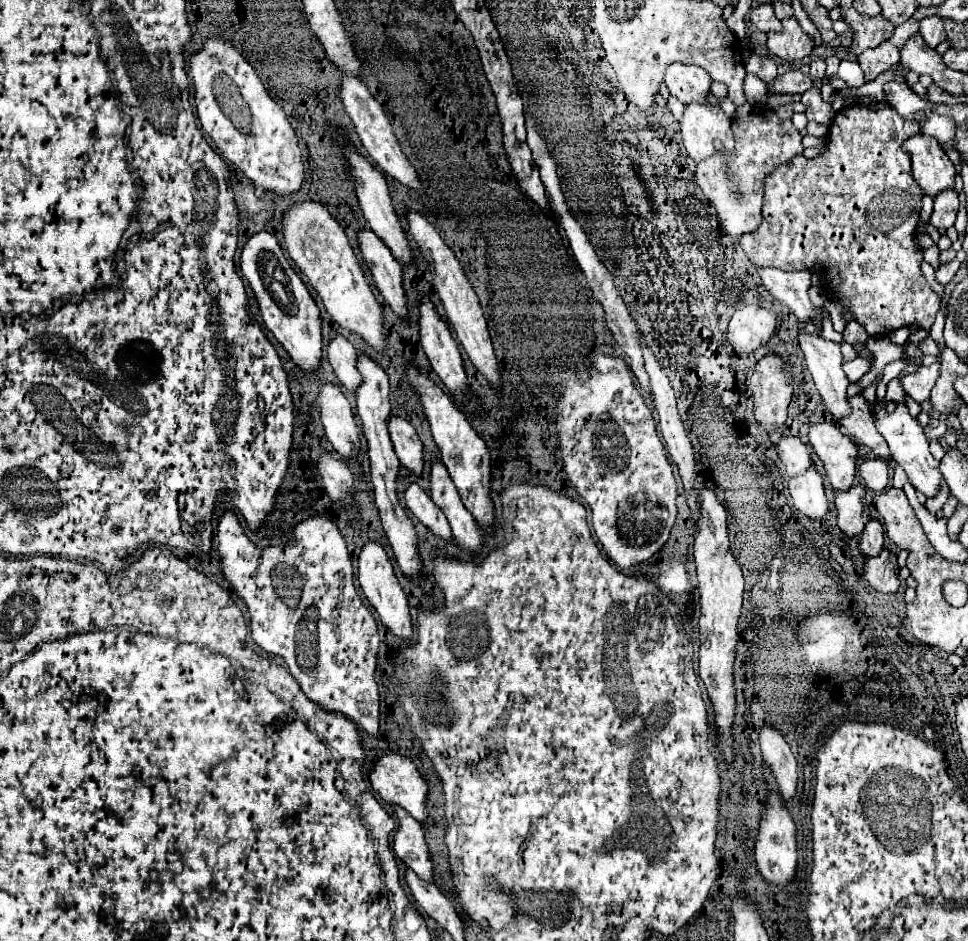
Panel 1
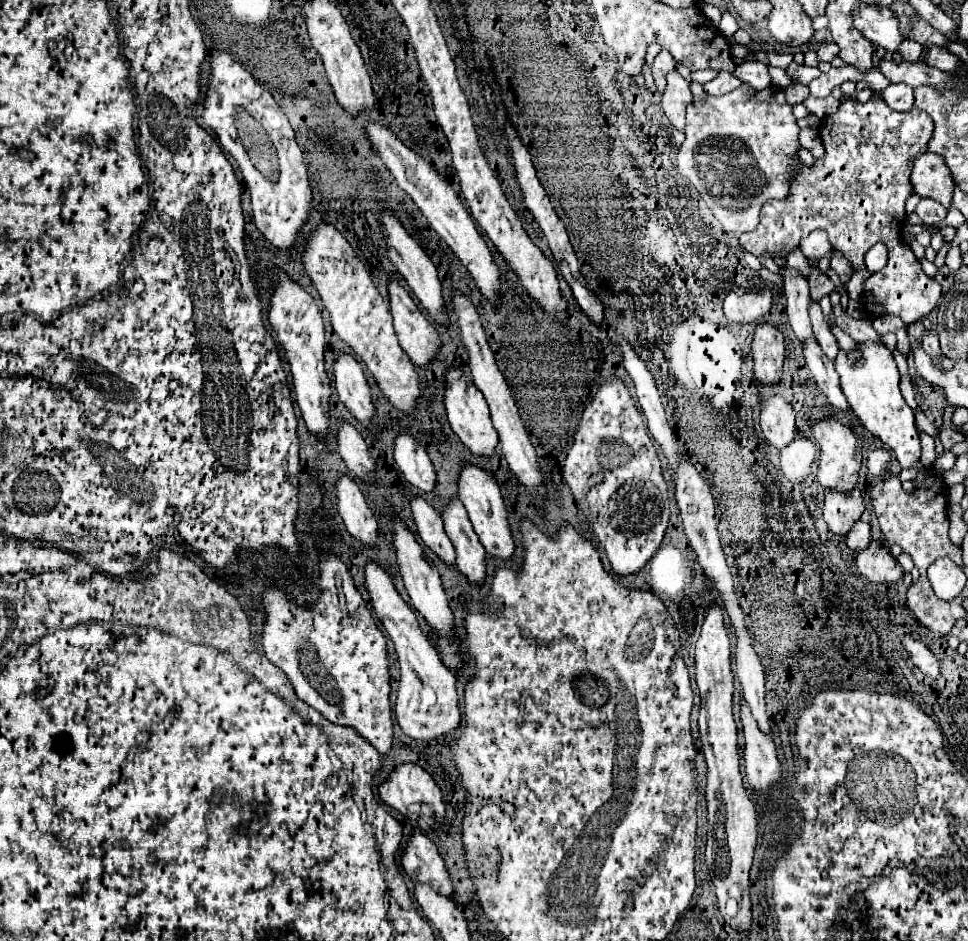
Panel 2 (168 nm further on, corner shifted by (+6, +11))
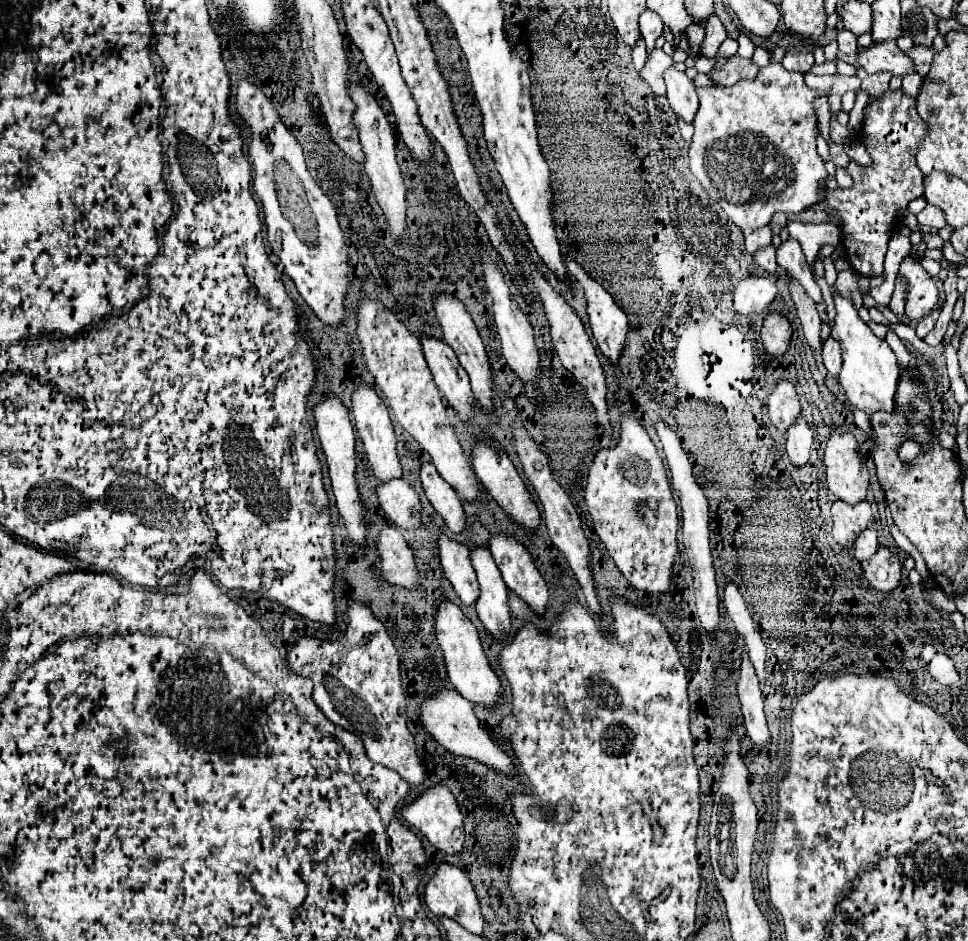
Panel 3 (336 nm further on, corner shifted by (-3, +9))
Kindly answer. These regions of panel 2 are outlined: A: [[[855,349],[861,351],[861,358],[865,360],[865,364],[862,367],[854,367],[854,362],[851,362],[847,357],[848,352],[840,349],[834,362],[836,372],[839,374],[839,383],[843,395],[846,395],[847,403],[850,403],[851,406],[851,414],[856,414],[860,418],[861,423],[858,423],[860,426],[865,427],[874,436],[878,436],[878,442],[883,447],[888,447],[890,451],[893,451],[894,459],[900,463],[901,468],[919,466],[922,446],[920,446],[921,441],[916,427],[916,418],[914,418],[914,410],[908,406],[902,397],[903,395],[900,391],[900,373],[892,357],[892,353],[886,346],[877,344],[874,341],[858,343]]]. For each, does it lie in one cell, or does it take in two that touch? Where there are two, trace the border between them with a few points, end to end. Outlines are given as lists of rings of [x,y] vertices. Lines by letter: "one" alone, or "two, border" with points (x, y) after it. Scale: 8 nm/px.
A: one

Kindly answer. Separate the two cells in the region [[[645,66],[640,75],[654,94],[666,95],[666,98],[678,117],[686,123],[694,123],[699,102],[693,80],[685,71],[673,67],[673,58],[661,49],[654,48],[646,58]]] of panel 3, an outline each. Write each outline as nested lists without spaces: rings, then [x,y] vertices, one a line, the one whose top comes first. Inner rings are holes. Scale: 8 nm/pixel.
[[[654,48],[650,51],[646,58],[645,66],[641,70],[640,75],[654,94],[659,96],[666,95],[666,85],[663,78],[663,73],[667,68],[673,67],[673,58],[667,56],[661,49]]]
[[[667,68],[663,73],[666,85],[666,98],[678,117],[686,123],[694,123],[699,102],[693,80],[689,79],[685,71]]]

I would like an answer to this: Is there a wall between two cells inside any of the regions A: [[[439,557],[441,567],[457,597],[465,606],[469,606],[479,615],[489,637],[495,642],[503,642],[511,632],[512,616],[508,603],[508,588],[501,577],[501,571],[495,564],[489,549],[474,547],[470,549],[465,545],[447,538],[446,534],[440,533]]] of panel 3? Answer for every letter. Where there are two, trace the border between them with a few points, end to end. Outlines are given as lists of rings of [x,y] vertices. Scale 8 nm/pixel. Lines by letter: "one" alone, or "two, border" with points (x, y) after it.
A: two, border (470, 549), (469, 558), (479, 588), (478, 597), (473, 607)

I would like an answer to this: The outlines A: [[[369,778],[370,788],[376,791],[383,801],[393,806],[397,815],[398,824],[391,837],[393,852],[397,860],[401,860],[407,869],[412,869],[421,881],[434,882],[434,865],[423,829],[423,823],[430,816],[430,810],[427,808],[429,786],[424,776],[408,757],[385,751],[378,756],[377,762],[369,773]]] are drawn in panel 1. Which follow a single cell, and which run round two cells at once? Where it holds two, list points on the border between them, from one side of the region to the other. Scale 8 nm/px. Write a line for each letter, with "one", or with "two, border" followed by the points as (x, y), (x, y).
A: two, border (393, 806), (396, 805), (403, 808), (422, 824)

